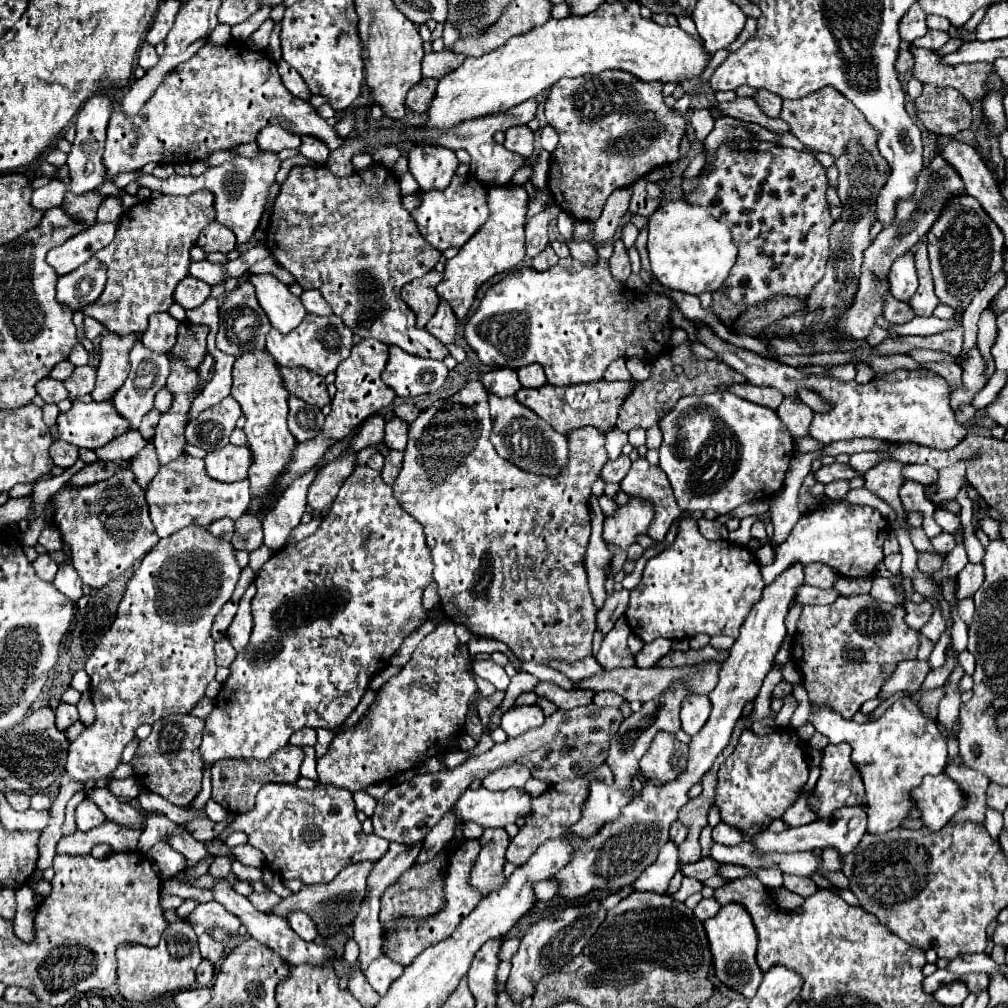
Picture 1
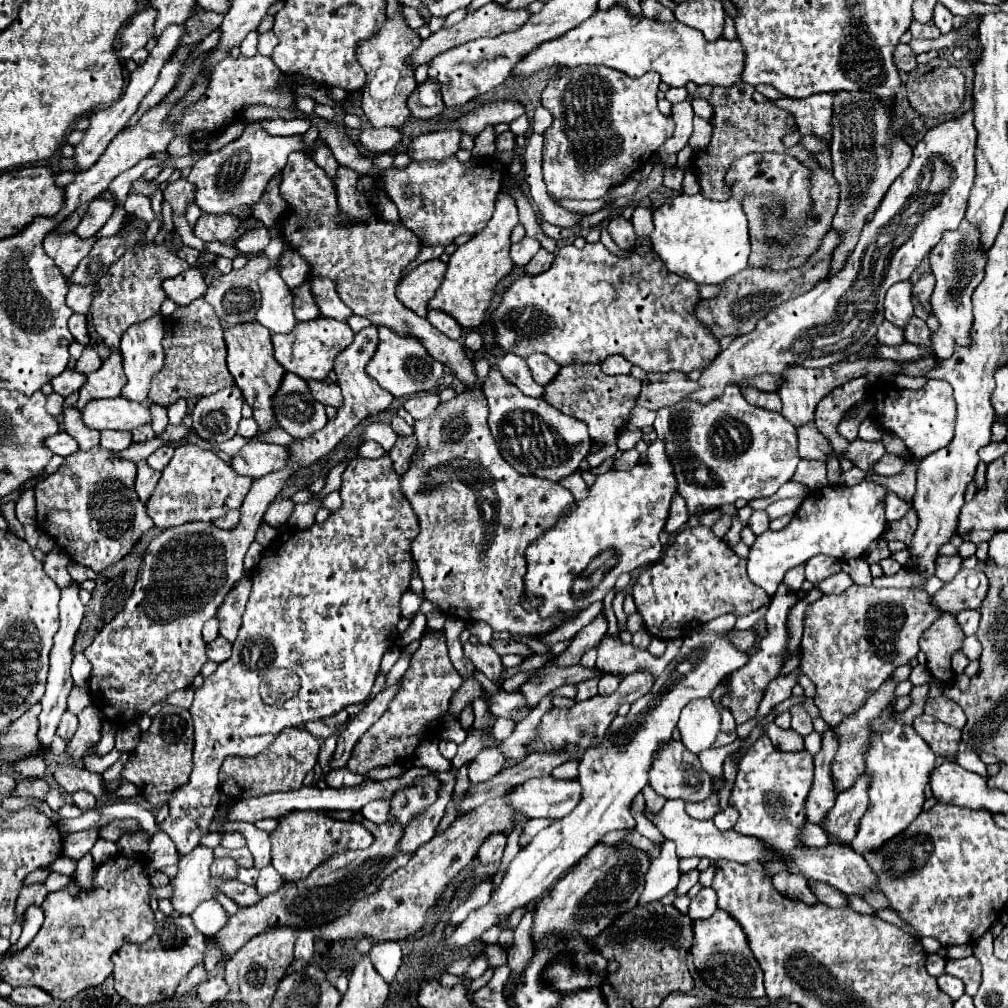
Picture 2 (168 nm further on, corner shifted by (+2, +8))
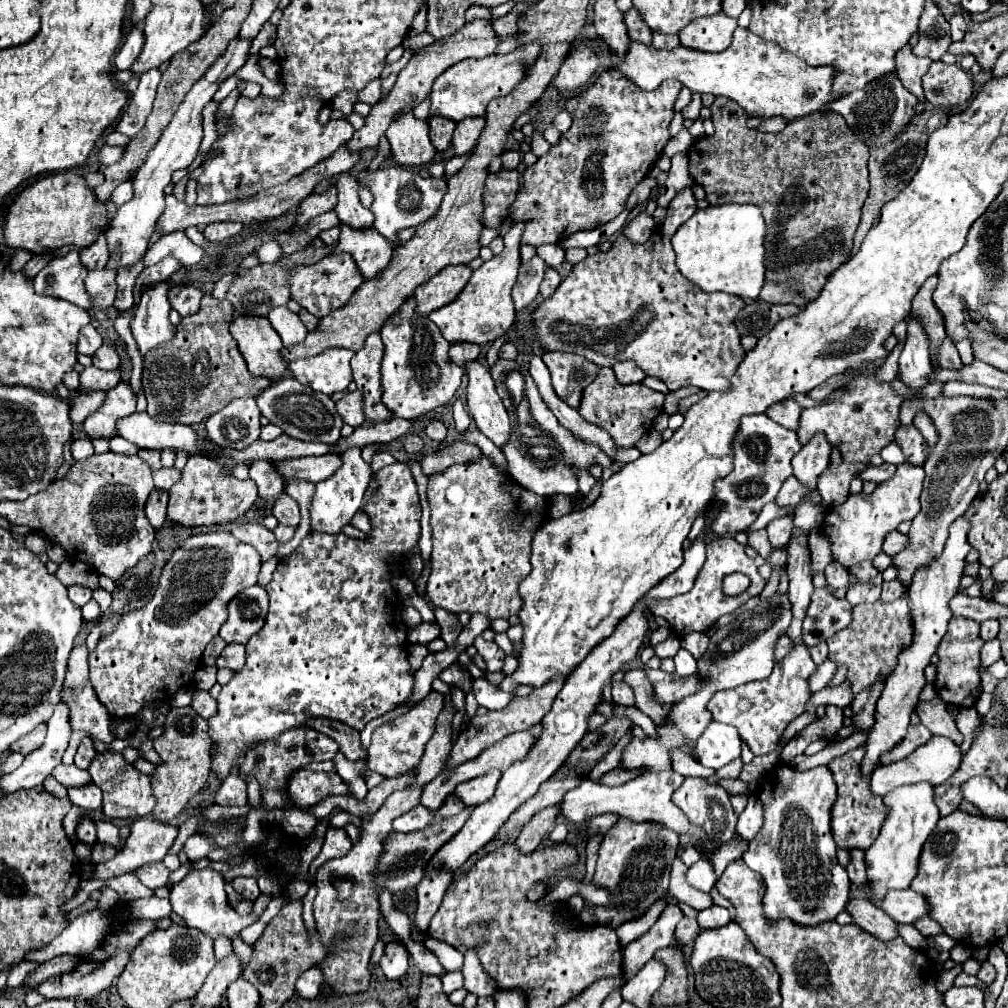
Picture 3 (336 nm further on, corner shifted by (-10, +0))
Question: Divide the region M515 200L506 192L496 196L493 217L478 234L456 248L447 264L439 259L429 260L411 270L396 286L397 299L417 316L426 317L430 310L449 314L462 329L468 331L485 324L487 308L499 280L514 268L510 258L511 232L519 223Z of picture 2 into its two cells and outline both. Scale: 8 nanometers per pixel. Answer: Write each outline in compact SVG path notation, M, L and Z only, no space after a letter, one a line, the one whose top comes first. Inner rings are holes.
M500 191L496 196L493 217L487 222L485 228L478 234L456 248L451 254L444 278L435 291L428 307L430 310L442 310L449 314L462 329L468 331L485 324L487 321L487 308L499 280L509 275L514 268L513 259L510 258L511 232L519 223L518 209L515 200L506 192Z
M439 259L419 264L396 286L397 299L417 316L428 316L429 300L439 288L446 268L447 265Z

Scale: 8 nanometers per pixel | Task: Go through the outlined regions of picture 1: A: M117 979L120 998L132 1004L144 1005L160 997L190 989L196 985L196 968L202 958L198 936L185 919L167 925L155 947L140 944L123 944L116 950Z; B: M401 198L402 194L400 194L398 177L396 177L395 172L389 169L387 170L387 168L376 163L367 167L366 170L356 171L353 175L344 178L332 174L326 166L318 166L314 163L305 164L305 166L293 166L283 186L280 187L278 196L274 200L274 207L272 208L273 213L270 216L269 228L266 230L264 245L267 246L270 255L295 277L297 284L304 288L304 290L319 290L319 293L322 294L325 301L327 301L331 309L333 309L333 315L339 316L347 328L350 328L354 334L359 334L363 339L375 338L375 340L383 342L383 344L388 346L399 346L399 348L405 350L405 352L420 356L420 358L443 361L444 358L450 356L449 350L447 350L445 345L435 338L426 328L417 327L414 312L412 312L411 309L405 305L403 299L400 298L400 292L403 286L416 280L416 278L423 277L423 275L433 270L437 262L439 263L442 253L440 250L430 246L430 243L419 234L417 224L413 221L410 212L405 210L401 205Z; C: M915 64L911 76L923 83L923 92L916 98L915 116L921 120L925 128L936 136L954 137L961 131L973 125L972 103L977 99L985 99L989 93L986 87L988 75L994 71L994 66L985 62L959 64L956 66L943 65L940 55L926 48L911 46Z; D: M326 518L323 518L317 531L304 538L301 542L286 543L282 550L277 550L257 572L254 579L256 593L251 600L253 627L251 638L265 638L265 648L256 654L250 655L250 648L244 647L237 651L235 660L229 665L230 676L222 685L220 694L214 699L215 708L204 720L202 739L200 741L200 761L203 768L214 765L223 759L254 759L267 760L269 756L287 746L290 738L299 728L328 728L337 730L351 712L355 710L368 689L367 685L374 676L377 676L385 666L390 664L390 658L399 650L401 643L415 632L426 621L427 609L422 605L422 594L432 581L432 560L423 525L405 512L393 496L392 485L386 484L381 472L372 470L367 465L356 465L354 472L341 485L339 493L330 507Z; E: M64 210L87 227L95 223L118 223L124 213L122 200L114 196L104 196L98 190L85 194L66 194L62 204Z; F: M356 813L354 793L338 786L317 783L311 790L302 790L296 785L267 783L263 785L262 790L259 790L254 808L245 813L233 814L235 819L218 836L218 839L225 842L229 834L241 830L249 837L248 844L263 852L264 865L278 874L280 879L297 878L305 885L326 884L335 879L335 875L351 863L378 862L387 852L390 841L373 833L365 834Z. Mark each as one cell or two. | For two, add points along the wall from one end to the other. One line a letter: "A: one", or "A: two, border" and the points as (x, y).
A: one
B: one
C: two, border (924, 85), (929, 83), (953, 87), (960, 91), (971, 103)
D: one
E: two, border (106, 197), (97, 208), (96, 222)
F: one

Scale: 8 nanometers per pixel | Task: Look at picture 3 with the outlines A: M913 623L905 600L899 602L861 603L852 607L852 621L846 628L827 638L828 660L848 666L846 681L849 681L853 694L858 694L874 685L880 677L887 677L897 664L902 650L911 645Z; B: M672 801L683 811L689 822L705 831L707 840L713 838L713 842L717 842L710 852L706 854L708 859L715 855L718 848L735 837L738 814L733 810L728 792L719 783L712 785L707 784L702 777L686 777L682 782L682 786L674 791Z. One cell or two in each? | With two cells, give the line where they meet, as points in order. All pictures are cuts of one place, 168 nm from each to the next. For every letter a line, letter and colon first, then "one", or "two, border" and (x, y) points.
A: one
B: one

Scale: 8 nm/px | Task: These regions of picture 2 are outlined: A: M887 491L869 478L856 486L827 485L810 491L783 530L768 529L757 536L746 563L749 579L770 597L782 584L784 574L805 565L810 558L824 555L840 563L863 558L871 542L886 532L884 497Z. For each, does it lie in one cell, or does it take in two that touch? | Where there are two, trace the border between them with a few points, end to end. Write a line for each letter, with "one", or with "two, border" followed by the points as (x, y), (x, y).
A: one

